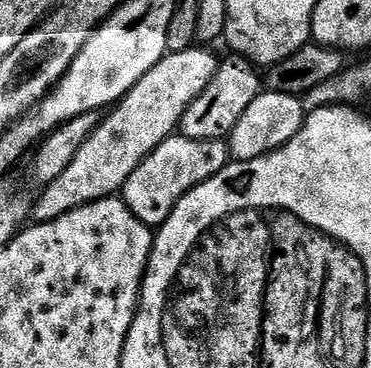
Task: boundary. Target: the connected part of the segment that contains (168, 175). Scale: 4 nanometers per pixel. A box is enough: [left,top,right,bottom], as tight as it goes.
[120,136,228,228]

